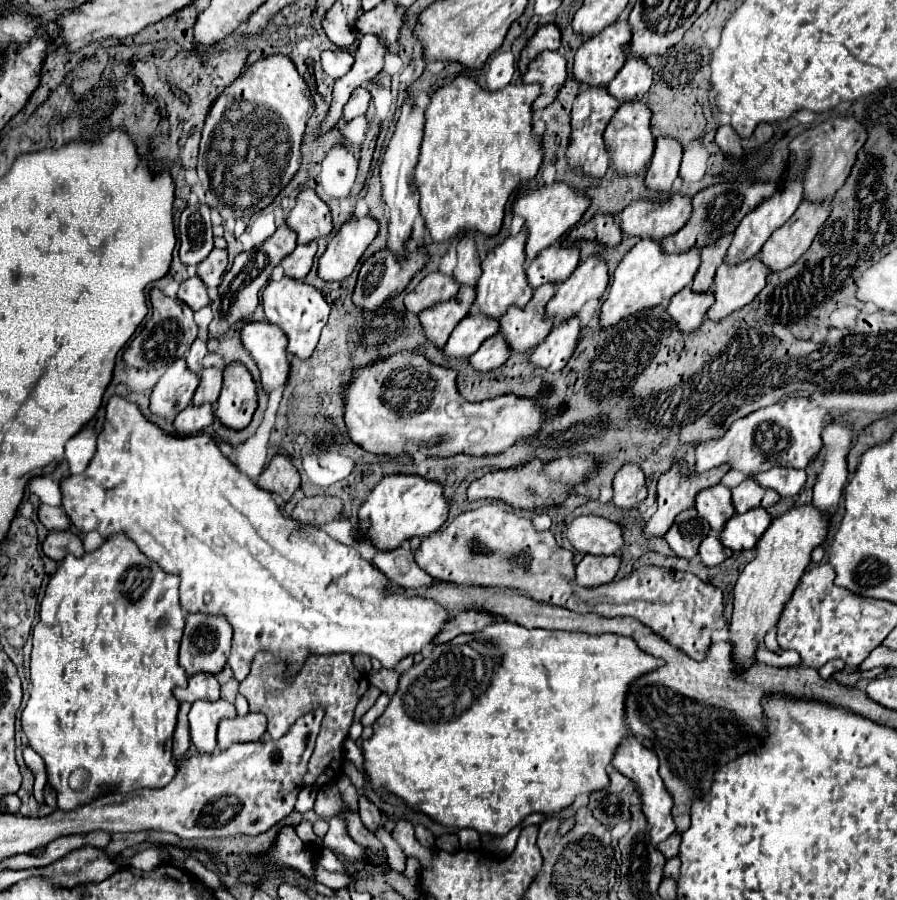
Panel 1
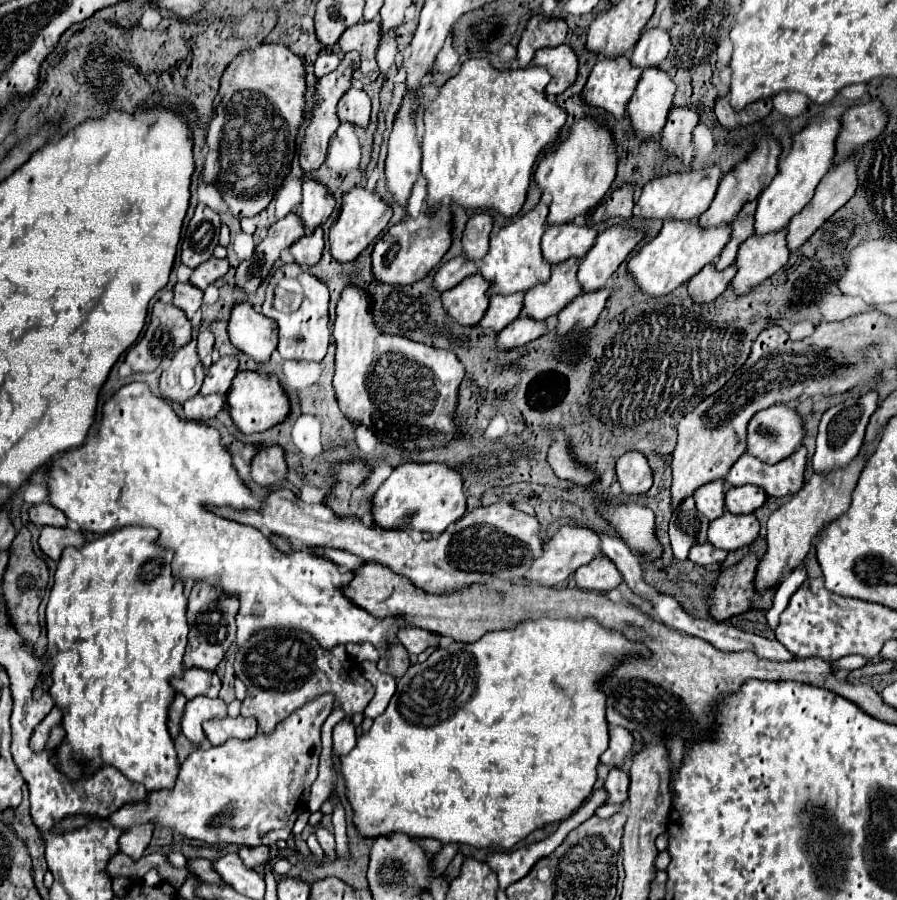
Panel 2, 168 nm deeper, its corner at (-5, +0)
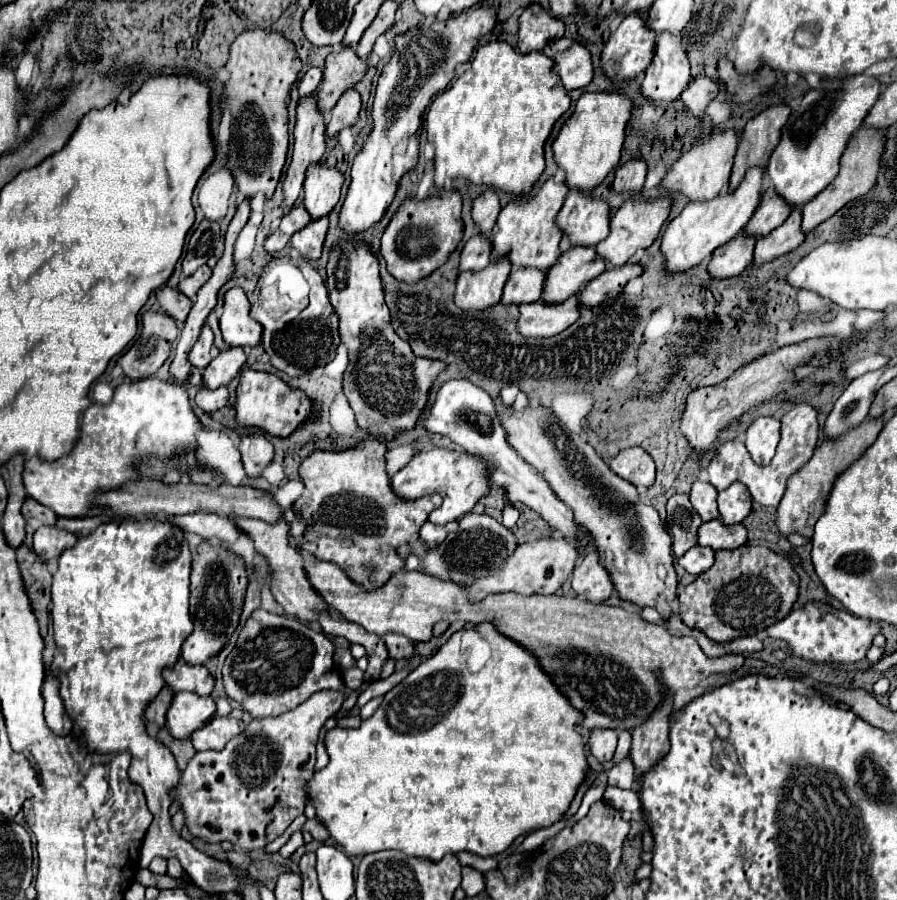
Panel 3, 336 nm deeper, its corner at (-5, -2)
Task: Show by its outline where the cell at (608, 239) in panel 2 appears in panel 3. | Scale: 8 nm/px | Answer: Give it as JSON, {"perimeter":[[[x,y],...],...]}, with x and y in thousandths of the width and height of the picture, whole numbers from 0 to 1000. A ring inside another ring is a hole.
{"perimeter":[[[734,219],[734,221],[725,221],[725,223],[698,223],[680,243],[680,261],[669,272],[664,272],[667,286],[671,286],[676,290],[676,297],[680,297],[680,299],[687,294],[700,292],[702,286],[707,286],[711,279],[716,279],[729,270],[745,237],[747,237],[745,219]]]}

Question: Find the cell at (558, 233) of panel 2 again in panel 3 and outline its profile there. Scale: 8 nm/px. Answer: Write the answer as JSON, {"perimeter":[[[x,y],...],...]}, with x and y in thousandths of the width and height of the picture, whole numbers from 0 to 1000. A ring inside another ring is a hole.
{"perimeter":[[[635,212],[620,241],[620,250],[640,274],[662,274],[680,259],[680,232],[673,223]]]}

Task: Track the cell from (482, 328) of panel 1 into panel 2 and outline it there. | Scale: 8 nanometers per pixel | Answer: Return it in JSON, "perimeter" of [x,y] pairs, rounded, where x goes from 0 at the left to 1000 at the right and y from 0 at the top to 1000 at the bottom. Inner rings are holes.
{"perimeter":[[[582,323],[573,326],[573,328],[546,330],[546,341],[544,341],[540,354],[533,359],[533,363],[560,368],[560,363],[564,363],[564,359],[571,359],[571,354],[575,354],[580,350],[582,337],[584,337]]]}

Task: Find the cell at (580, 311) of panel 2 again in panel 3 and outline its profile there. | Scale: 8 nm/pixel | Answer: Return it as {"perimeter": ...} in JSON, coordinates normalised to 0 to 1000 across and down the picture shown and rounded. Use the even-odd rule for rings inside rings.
{"perimeter":[[[698,292],[689,299],[678,299],[673,301],[671,306],[667,306],[664,310],[660,310],[647,326],[644,326],[644,334],[647,334],[647,341],[662,341],[662,339],[669,339],[678,332],[685,332],[693,321],[696,317],[711,308],[716,303],[716,297],[709,294],[709,292]]]}

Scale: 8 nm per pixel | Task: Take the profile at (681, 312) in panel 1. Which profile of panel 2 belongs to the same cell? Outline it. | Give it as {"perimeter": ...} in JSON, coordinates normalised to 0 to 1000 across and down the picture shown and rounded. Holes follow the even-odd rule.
{"perimeter":[[[789,292],[767,312],[767,326],[776,337],[792,337],[812,319],[818,306],[821,306],[818,292],[805,301],[800,301],[796,292]]]}

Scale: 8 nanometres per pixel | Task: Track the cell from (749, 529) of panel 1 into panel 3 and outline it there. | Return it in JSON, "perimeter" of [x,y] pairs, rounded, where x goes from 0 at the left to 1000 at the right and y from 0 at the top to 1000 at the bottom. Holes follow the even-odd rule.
{"perimeter":[[[803,577],[783,581],[778,588],[778,603],[789,606],[796,612],[800,610],[823,610],[832,603],[832,586],[827,581],[807,583]]]}

